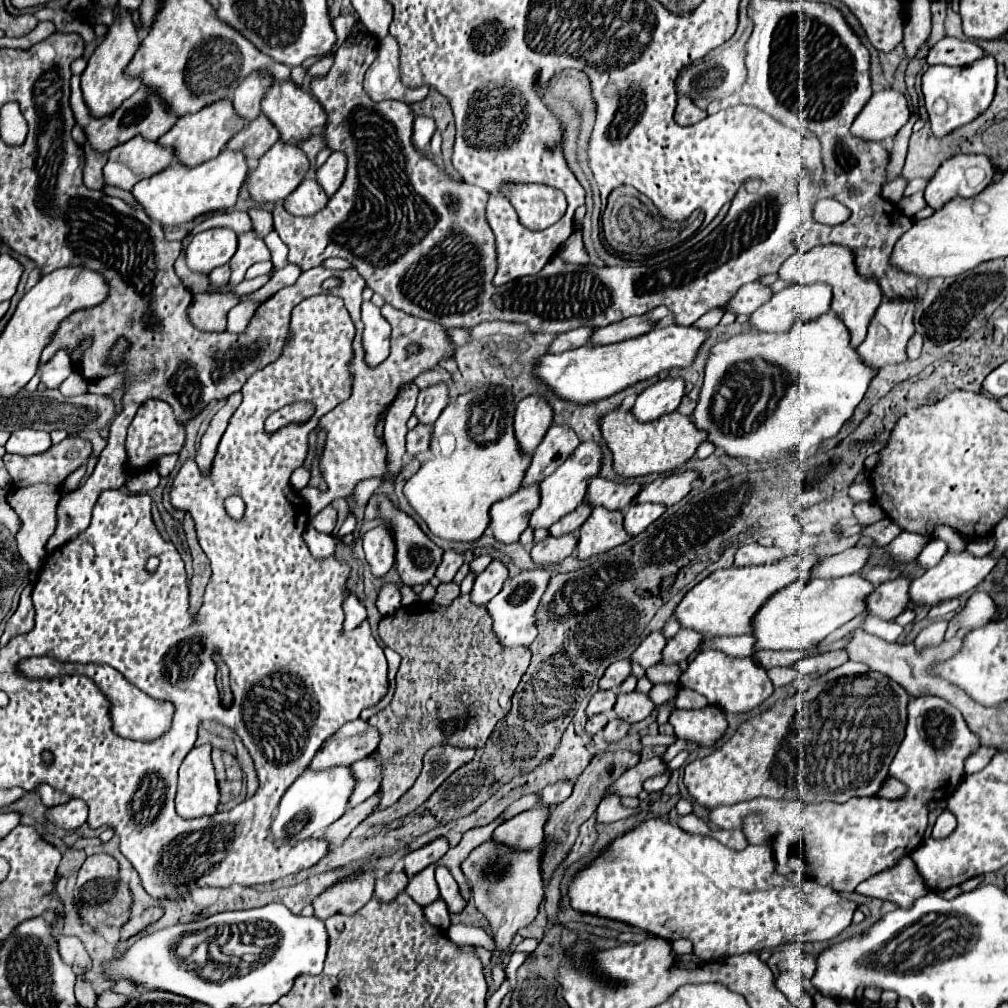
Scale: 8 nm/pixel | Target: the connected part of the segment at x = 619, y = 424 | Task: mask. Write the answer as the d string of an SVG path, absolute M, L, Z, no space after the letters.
M624 408L604 414L600 418L600 432L614 454L614 470L624 478L672 472L686 464L694 456L696 448L708 438L706 430L698 430L690 416L682 416L680 412L670 412L652 422L638 422L632 410Z

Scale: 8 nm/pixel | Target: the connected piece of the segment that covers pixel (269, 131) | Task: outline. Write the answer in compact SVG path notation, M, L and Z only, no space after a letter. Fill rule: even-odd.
M260 112L252 122L248 122L248 126L244 126L242 132L238 132L228 142L226 148L230 148L230 150L242 150L246 154L246 158L260 158L278 140L280 140L280 134L278 134L276 126Z

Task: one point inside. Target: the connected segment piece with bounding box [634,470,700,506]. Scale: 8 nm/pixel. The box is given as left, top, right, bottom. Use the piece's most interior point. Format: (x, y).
(668, 490)

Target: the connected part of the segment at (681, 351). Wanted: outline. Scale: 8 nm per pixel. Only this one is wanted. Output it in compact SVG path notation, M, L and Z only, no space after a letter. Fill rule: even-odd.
M672 324L666 328L656 326L650 334L638 336L634 340L608 344L608 346L582 346L562 354L546 354L536 366L536 376L546 382L560 398L590 404L624 390L640 380L658 376L662 370L686 368L694 362L700 344L706 340L706 332L694 326Z

